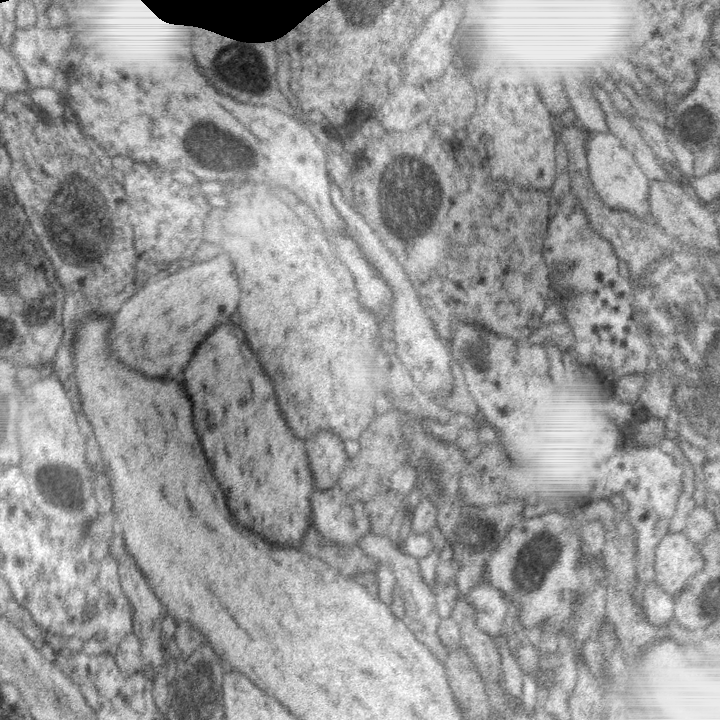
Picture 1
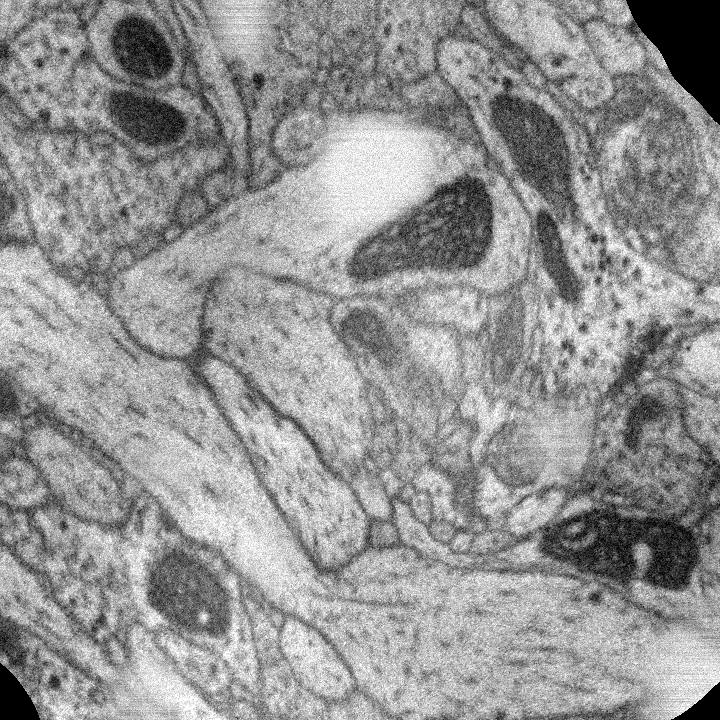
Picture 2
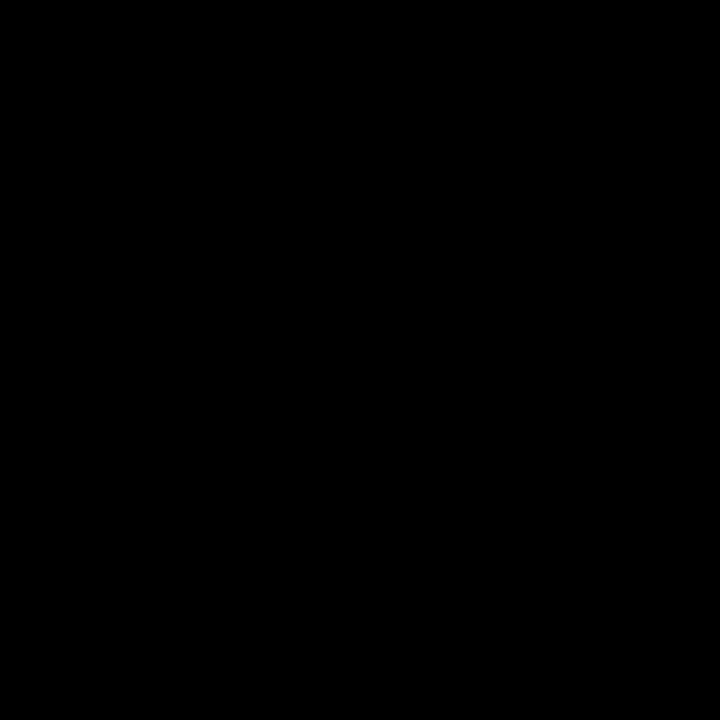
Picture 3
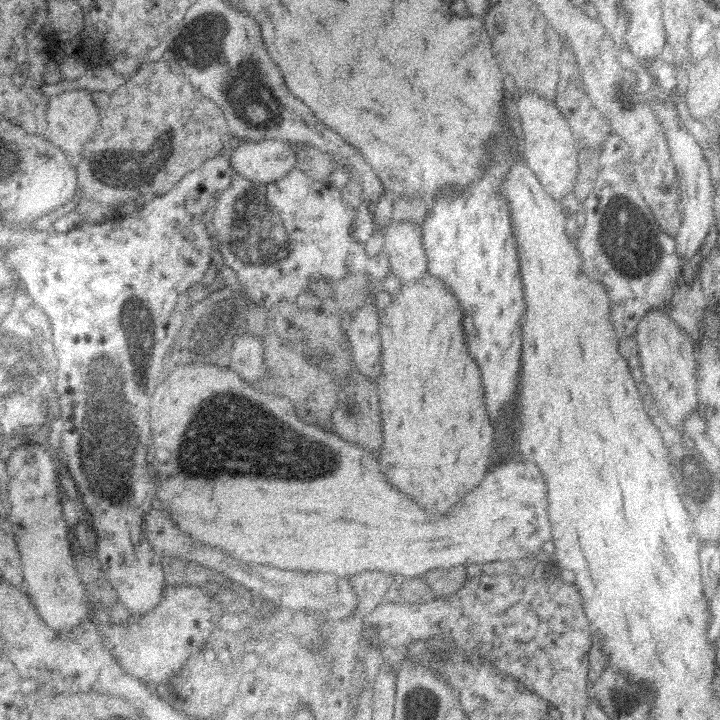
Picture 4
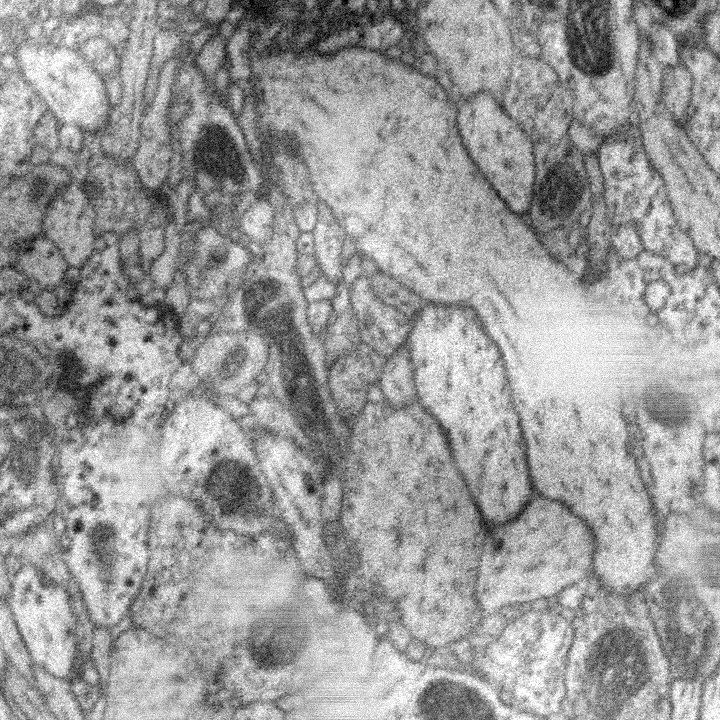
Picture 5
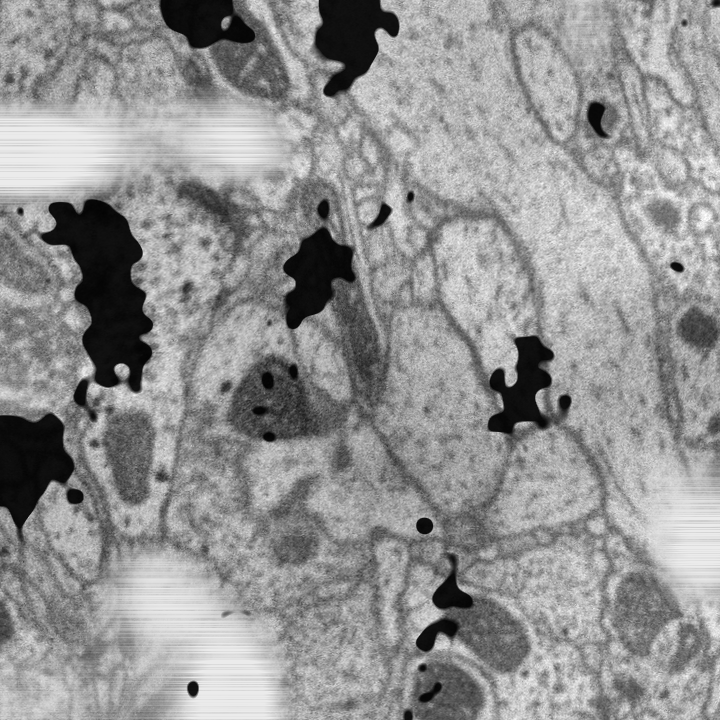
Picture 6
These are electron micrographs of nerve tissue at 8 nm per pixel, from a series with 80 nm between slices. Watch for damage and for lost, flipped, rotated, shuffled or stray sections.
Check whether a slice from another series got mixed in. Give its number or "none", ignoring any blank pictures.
none

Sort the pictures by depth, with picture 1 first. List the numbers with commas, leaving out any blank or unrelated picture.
1, 5, 6, 2, 4

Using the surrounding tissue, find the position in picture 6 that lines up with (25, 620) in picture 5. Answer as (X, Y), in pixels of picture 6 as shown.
(50, 517)

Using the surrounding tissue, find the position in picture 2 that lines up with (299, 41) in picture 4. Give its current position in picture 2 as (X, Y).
(578, 609)

